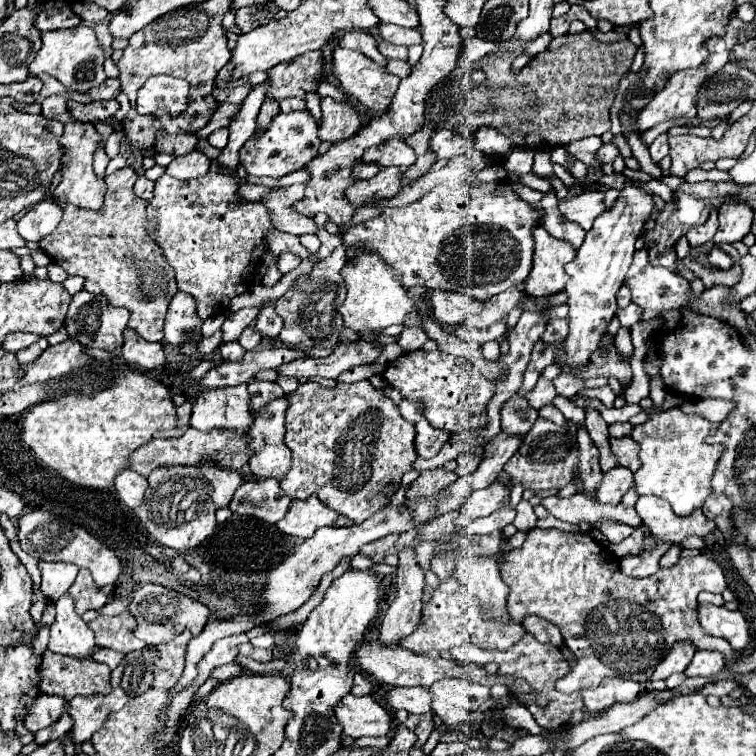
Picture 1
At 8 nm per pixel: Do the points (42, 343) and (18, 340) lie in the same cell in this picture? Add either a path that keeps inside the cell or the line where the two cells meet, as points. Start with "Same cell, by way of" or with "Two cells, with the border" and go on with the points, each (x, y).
Two cells, with the border (15, 353), (22, 350), (22, 348), (27, 348), (28, 346), (31, 346), (34, 342), (36, 342), (36, 340), (38, 340), (38, 338), (41, 337)

